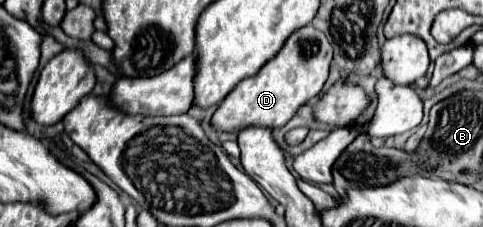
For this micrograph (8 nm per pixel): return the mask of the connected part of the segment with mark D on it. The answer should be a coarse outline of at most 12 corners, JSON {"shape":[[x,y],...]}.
{"shape":[[312,25],[226,95],[220,133],[284,127],[328,79],[332,45]]}

